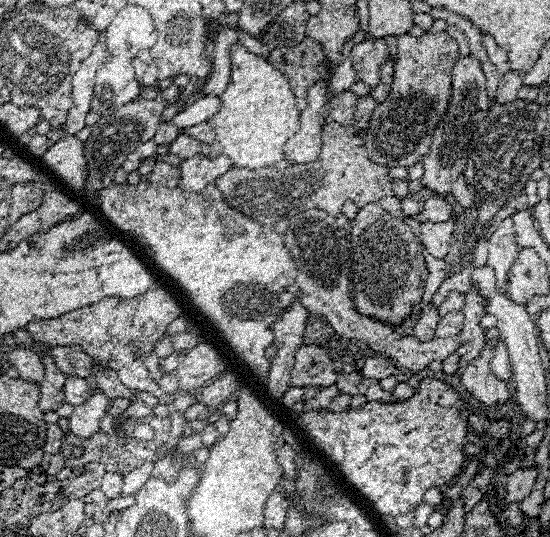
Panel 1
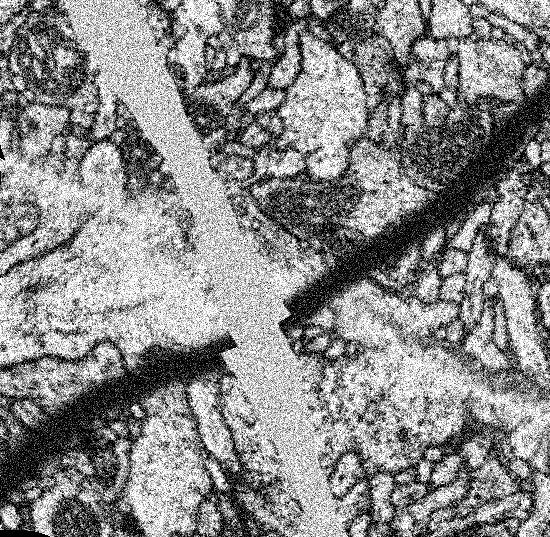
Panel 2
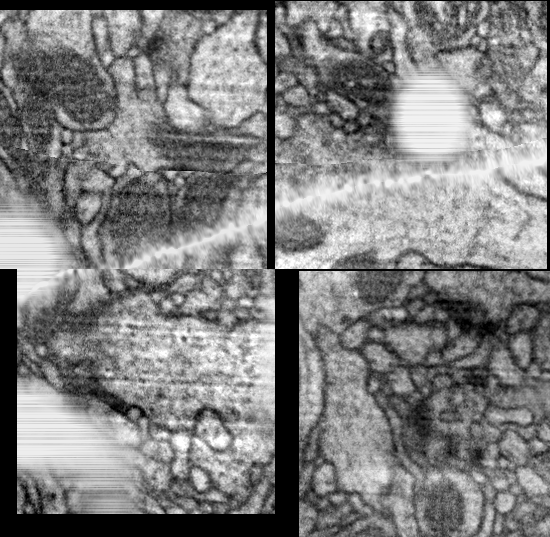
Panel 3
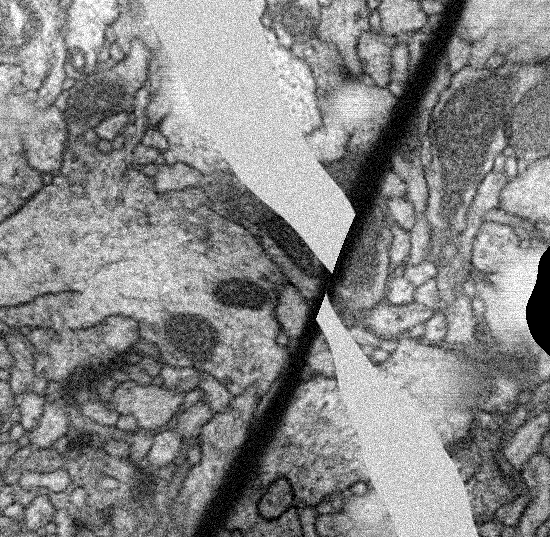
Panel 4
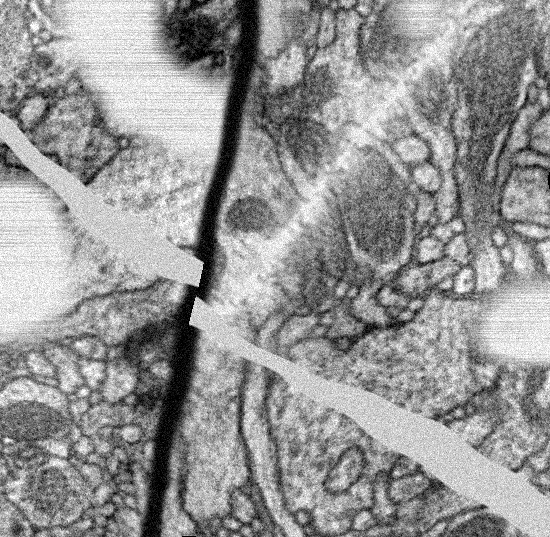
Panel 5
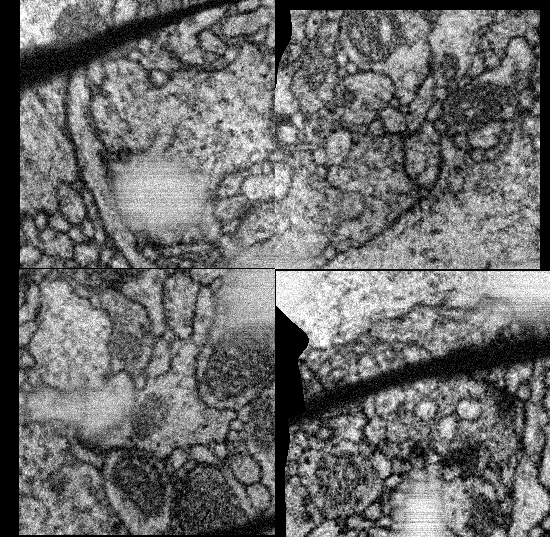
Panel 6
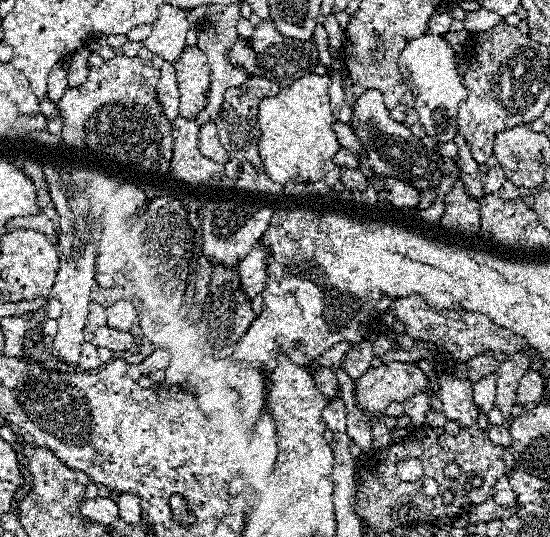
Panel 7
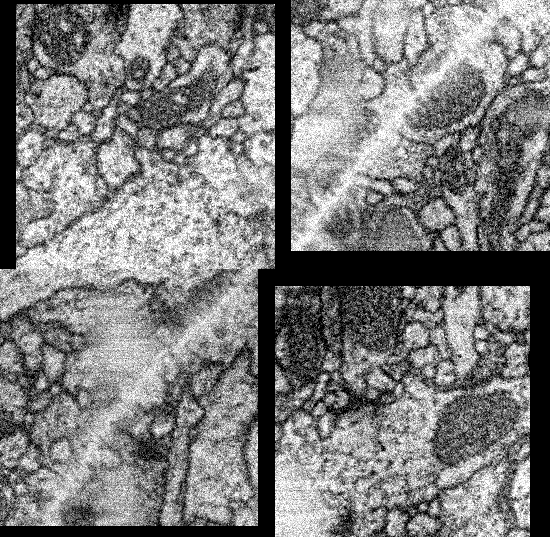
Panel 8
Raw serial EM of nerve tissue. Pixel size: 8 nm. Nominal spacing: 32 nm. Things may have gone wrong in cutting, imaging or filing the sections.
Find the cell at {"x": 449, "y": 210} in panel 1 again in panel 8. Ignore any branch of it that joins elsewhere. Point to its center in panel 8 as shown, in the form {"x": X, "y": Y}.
{"x": 435, "y": 215}

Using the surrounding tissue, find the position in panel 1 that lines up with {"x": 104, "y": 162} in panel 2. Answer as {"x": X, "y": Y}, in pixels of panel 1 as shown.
{"x": 67, "y": 159}

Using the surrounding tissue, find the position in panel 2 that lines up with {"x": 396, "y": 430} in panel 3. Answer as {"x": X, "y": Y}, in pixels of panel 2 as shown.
{"x": 124, "y": 458}

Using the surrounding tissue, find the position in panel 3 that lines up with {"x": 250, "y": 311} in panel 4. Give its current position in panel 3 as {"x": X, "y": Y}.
{"x": 294, "y": 254}

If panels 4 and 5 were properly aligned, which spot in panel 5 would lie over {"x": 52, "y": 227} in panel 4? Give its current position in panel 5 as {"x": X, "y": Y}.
{"x": 124, "y": 192}

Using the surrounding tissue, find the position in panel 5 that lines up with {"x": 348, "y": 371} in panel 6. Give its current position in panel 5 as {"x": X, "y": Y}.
{"x": 17, "y": 366}

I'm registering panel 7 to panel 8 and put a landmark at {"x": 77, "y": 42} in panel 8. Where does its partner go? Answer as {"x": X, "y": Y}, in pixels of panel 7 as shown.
{"x": 506, "y": 89}

